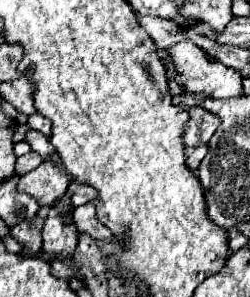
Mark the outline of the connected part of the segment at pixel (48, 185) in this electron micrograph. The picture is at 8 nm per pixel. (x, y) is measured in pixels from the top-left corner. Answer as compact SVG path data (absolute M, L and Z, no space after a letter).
M45 160L41 166L19 178L17 190L33 196L39 206L47 204L53 208L63 198L69 182L71 178L65 174L65 170L61 170L61 164Z

